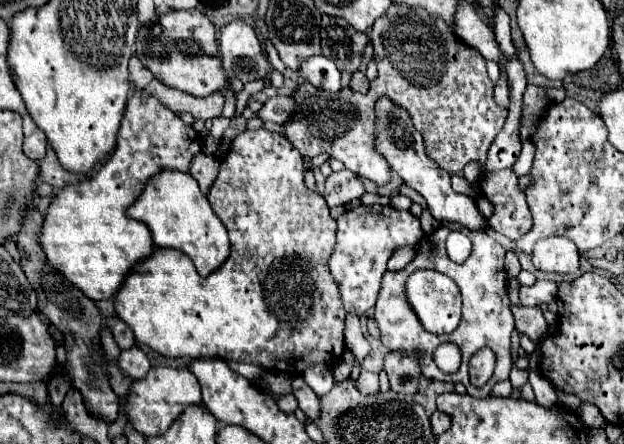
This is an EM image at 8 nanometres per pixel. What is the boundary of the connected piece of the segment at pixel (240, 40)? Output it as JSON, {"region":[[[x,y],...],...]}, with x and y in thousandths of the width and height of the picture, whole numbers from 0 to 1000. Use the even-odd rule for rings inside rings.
{"region":[[[375,45],[353,68],[349,126],[365,171],[407,185],[429,167],[433,140],[426,140],[420,104],[404,59],[391,45]]]}

